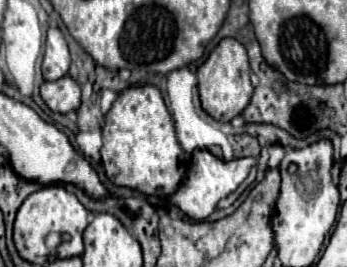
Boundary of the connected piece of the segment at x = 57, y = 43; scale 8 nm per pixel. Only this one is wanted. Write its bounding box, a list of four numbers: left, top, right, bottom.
[43,24,69,80]

